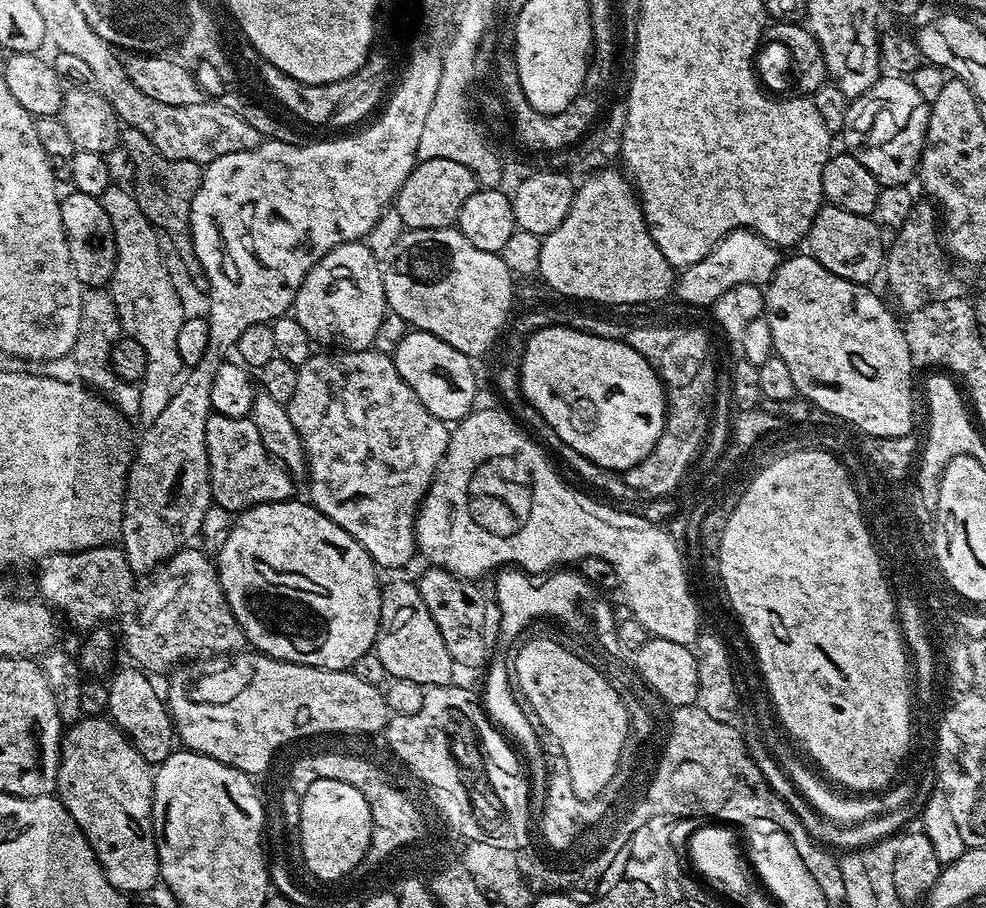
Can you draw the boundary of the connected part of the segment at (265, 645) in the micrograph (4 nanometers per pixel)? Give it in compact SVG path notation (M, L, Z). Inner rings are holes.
M299 498L279 500L273 504L259 504L239 513L235 517L230 530L230 538L226 538L226 546L222 546L222 550L218 553L218 571L226 602L238 622L238 626L242 626L245 641L255 651L262 652L275 660L285 660L291 664L305 664L306 666L314 666L322 670L334 670L335 672L351 669L352 664L358 662L358 658L362 658L362 654L373 651L376 635L380 629L382 584L381 581L376 581L378 569L366 554L363 546L353 536L346 534L346 530L342 530L342 526L338 526L338 522L326 518L326 514L318 511L311 502L304 501L303 504Z

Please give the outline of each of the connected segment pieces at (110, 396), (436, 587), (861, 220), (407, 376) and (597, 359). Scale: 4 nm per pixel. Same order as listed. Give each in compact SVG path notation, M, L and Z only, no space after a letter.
M107 287L84 288L82 294L82 316L78 318L78 338L74 338L74 346L70 353L70 360L76 363L76 372L81 381L89 389L95 390L103 395L104 399L120 411L125 418L139 417L142 398L140 397L139 387L136 386L117 386L116 375L112 372L110 362L110 350L114 342L120 339L122 329L118 310L114 306L114 298Z
M428 566L425 569L420 580L418 579L422 602L426 602L426 610L430 610L430 618L434 618L434 626L438 626L442 634L442 642L446 642L446 650L450 650L452 663L483 669L493 659L492 647L497 647L498 644L498 620L490 607L489 597L488 600L484 597L483 590L478 586L479 583L464 580L461 576L455 576L444 568Z
M825 203L818 210L814 222L806 237L807 251L830 274L838 274L838 278L846 278L855 284L871 285L876 275L881 275L886 264L886 236L872 216L850 214L850 210L842 210L838 206Z
M409 330L406 338L402 338L394 359L398 374L402 374L406 386L418 394L418 402L422 402L422 406L426 406L434 418L459 422L474 411L477 401L473 361L466 354L454 350L454 346L442 342L442 338L429 332Z
M561 326L553 328L540 329L528 338L528 345L525 346L524 360L520 366L520 390L523 393L523 399L545 419L557 432L562 442L572 446L579 454L584 455L592 463L596 463L602 468L608 468L612 472L622 474L628 468L633 468L635 464L640 464L654 450L658 438L664 432L664 421L666 419L666 389L655 370L630 346L626 346L623 340L611 340L610 338L596 335L583 327L572 328L573 326Z

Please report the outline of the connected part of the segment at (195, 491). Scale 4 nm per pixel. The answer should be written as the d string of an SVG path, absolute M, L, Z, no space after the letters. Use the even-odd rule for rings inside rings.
M387 97L383 105L384 113L373 122L369 128L364 128L361 132L356 132L353 136L340 136L337 140L320 140L317 144L287 144L284 141L274 139L265 139L254 150L242 150L234 154L222 154L222 158L214 158L214 162L203 165L200 173L200 185L198 194L194 194L192 203L192 213L190 222L192 223L192 241L194 250L198 254L198 262L204 271L206 288L212 291L212 301L208 304L206 319L208 329L210 330L210 342L206 346L206 352L202 354L201 361L194 365L185 373L185 376L179 381L177 388L173 391L170 402L152 424L145 427L146 431L141 440L139 437L133 461L128 469L128 480L125 488L125 497L123 504L122 526L120 527L120 547L126 554L127 564L132 572L138 576L151 573L158 568L160 564L167 561L174 553L187 547L192 541L199 537L202 521L209 510L209 506L214 502L212 498L212 484L209 478L209 454L206 450L206 422L212 415L211 387L214 386L214 377L218 374L218 369L226 363L224 351L235 349L238 338L242 330L247 330L249 326L255 324L267 324L285 315L295 305L296 295L310 270L326 253L334 250L343 244L349 244L355 240L363 241L367 237L371 228L378 222L380 215L386 211L395 201L396 195L400 193L400 188L406 182L406 178L418 163L418 141L422 138L422 126L426 126L426 114L430 114L428 100L396 100Z

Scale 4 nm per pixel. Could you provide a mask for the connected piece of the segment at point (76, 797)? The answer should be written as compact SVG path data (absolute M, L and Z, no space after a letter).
M82 718L63 733L60 745L60 769L56 775L58 799L78 822L90 842L110 886L119 892L148 892L160 880L156 835L152 825L153 765L147 764L134 750L128 737L108 718Z

